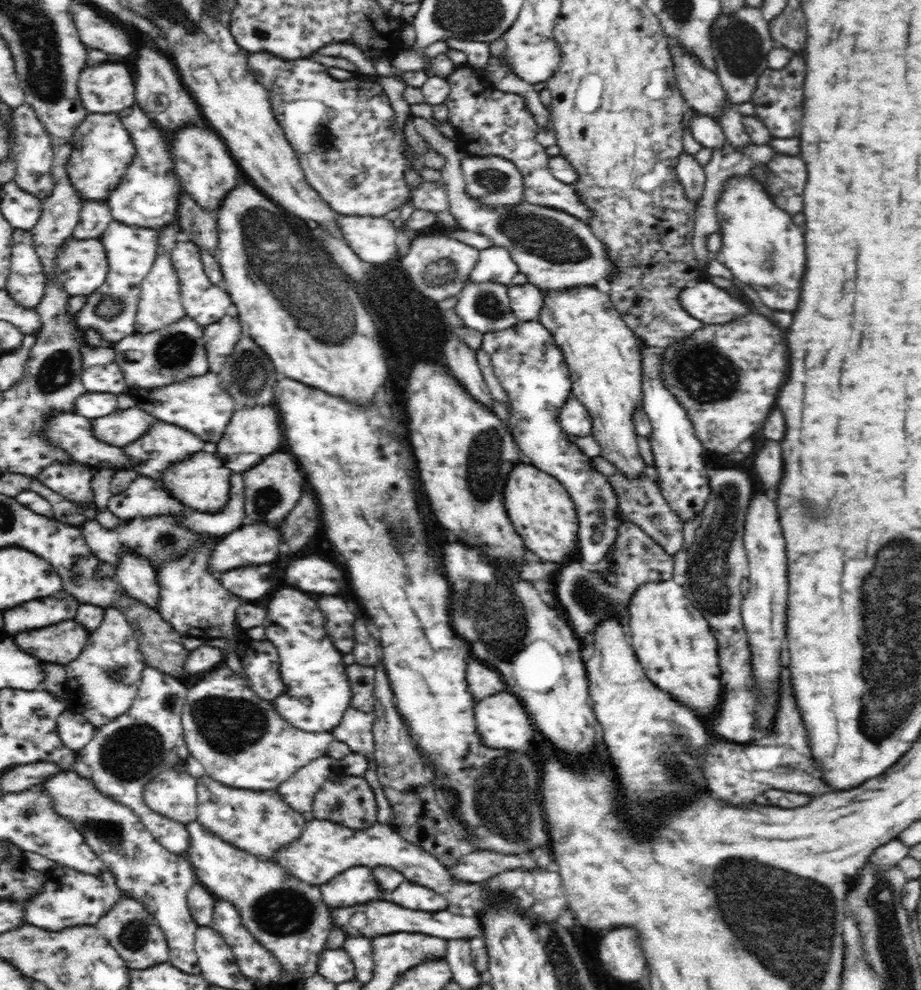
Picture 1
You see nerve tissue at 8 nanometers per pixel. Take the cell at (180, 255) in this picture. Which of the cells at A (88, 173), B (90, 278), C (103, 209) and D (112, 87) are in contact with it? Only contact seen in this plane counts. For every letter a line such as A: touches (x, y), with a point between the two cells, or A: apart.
A: apart
B: apart
C: apart
D: apart

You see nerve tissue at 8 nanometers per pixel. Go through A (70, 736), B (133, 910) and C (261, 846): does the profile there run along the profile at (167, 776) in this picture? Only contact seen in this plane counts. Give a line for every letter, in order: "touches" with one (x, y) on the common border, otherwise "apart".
A: apart
B: apart
C: touches (196, 798)

